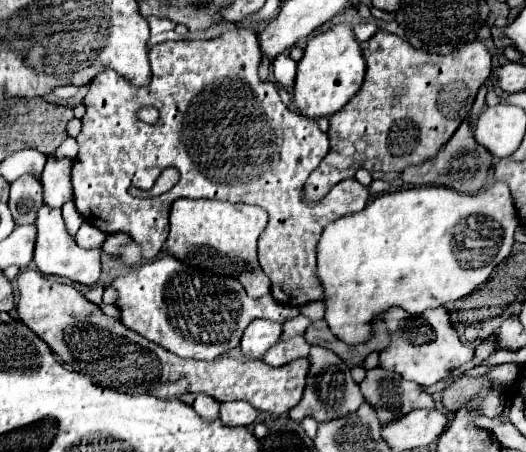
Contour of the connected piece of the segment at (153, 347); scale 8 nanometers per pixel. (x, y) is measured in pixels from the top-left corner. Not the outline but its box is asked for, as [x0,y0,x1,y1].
[18,270,308,416]

